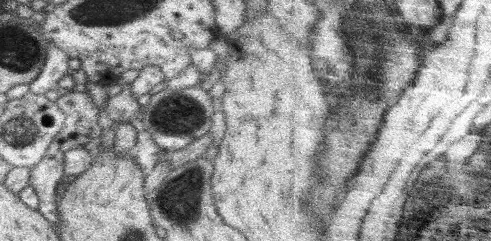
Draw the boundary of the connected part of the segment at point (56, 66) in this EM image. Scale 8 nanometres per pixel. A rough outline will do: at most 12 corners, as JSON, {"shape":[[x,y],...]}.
{"shape":[[48,43],[40,74],[29,84],[30,92],[59,90],[69,56]]}

